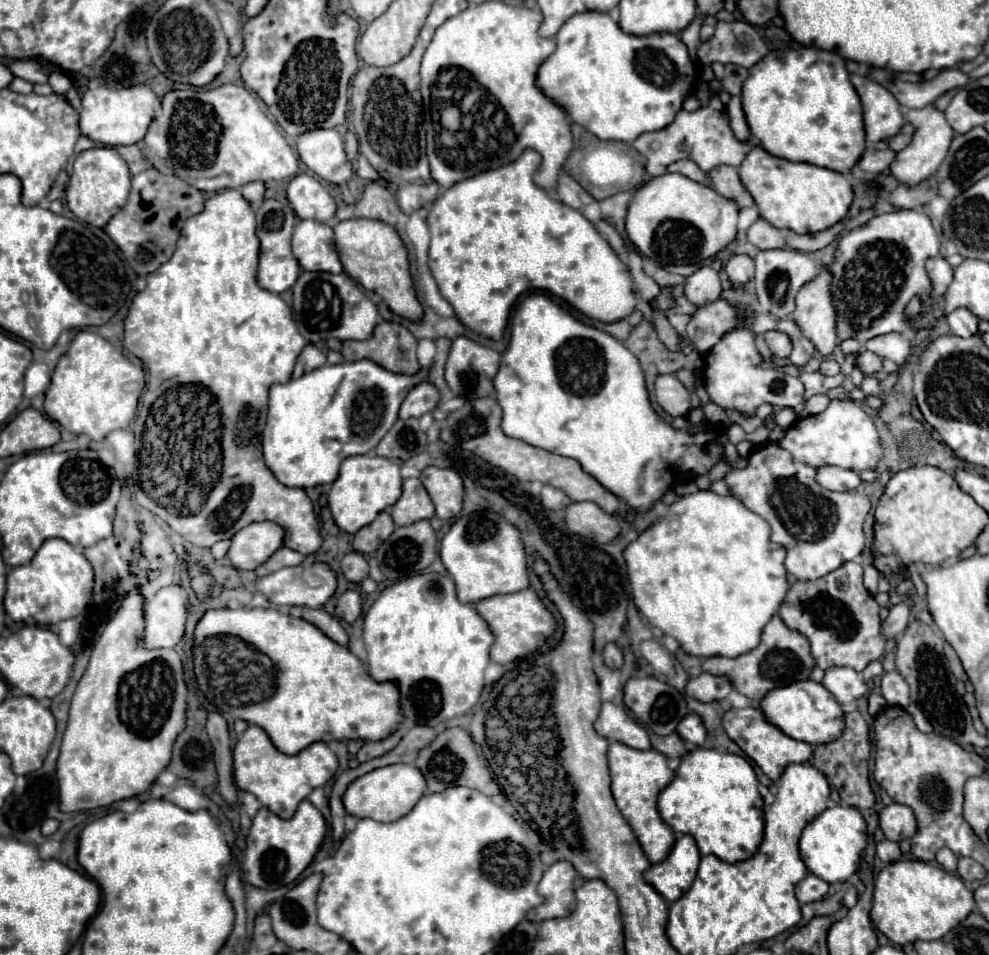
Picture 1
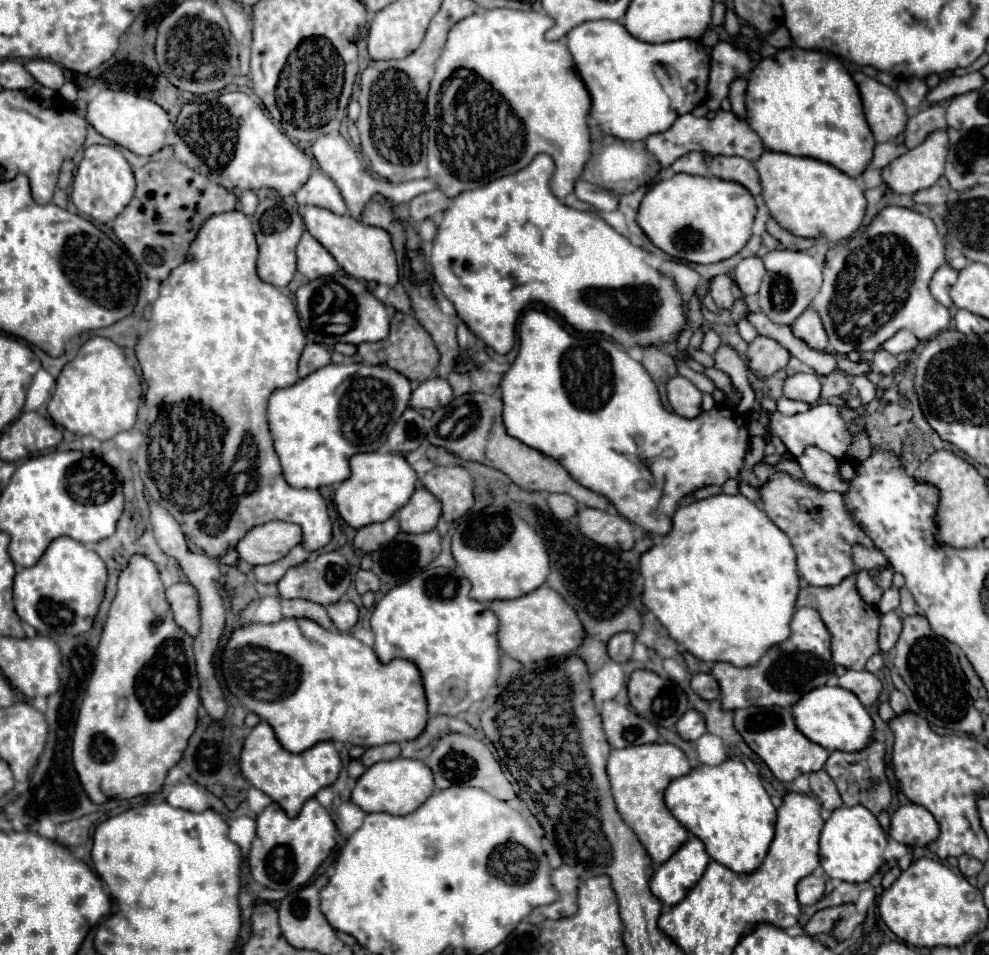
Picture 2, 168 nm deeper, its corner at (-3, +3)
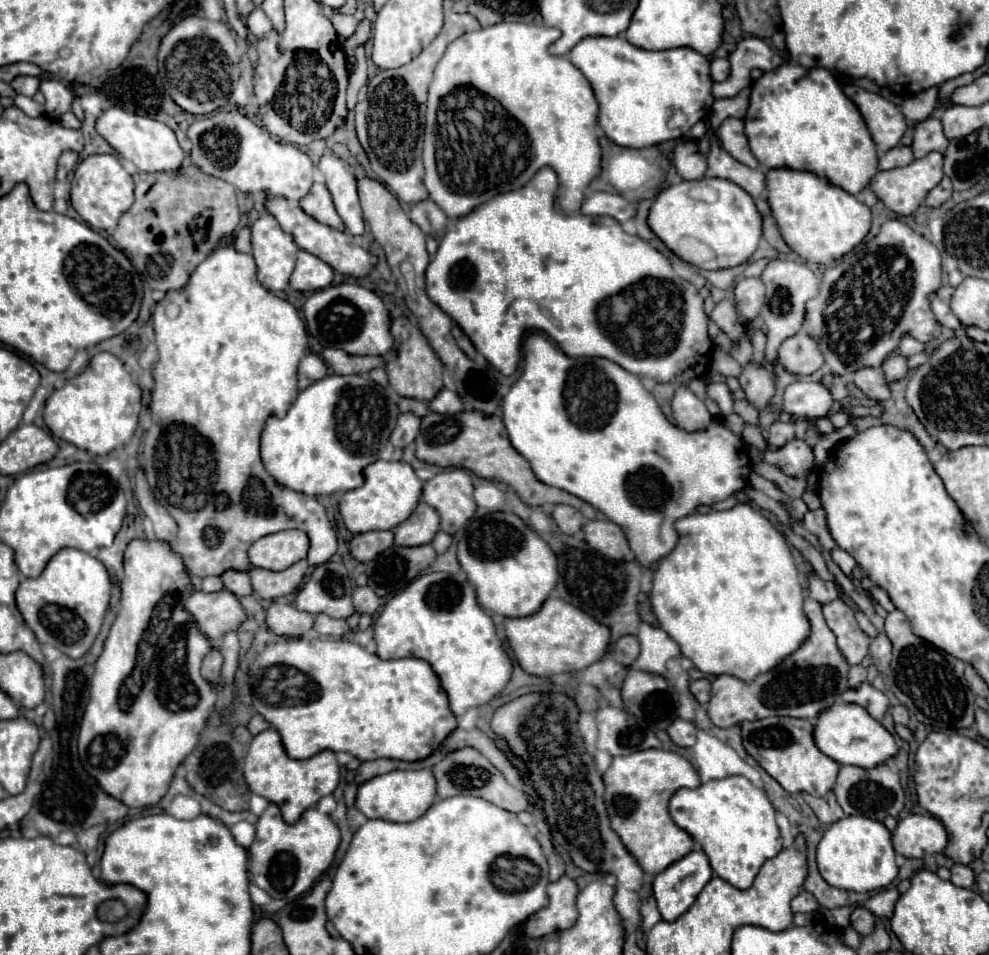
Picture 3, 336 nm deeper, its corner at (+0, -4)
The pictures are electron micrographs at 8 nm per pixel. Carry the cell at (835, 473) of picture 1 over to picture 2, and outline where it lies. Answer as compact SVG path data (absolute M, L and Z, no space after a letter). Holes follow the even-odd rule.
M805 448L805 452L797 458L805 480L821 490L837 490L847 492L849 484L847 480L841 480L837 474L839 460L835 460L829 452L823 452L819 448Z

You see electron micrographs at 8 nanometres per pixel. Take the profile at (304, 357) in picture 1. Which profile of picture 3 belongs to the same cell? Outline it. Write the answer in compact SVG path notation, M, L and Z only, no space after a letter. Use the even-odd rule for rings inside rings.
M308 353L300 361L300 367L298 367L298 387L304 389L310 383L322 379L326 373L328 373L328 367L326 367L324 359L318 357L318 355L314 355L314 353Z

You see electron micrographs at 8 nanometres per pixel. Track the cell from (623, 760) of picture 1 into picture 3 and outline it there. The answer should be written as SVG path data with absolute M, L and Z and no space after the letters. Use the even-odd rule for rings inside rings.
M648 749L626 757L614 757L612 765L604 771L602 777L606 785L604 801L612 829L620 835L622 843L646 873L656 875L692 851L692 837L668 815L668 799L674 791L680 787L694 789L700 785L698 773L682 755L664 749Z

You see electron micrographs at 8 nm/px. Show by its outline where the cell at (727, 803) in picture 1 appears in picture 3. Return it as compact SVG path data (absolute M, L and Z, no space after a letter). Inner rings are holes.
M742 775L708 781L696 789L678 789L672 795L668 809L674 823L708 855L714 873L736 889L748 889L764 861L776 857L782 849L770 799Z

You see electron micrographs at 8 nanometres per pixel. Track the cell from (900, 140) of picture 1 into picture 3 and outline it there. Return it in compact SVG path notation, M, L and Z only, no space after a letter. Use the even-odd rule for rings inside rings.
M930 117L916 125L914 139L912 139L914 157L924 157L928 151L944 153L944 147L948 147L948 137L942 131L940 119Z

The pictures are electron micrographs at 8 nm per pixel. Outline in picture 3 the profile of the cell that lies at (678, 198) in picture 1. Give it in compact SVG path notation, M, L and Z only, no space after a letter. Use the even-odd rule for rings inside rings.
M702 179L698 183L682 181L666 187L650 207L648 227L674 255L700 269L726 269L748 261L762 237L762 217L752 197L742 187L726 179ZM704 185L716 191L716 199L710 203L692 199L690 195L692 187Z

